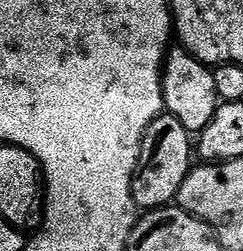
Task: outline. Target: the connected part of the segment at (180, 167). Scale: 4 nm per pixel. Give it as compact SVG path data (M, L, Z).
M162 114L148 127L144 144L140 150L140 166L136 168L136 177L132 180L132 196L137 208L155 209L167 207L175 200L182 181L186 181L194 166L194 139L184 128L178 117Z

